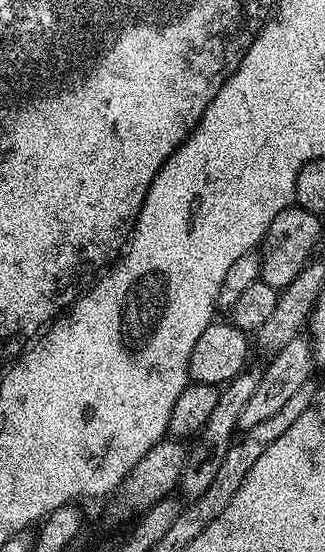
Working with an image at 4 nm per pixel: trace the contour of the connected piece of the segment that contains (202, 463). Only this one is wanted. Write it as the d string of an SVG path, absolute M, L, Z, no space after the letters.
M246 368L220 389L217 405L213 408L213 413L209 415L205 428L194 439L193 445L195 447L192 445L188 449L185 468L181 472L177 490L188 503L204 495L206 490L209 489L209 484L216 479L221 460L236 437L237 423L241 420L241 411L245 408L245 403L252 398L253 392L256 391L257 384L262 376L262 369L256 368L256 370L252 370L252 368Z

